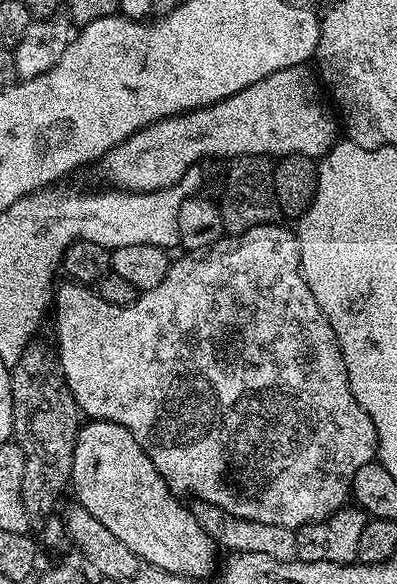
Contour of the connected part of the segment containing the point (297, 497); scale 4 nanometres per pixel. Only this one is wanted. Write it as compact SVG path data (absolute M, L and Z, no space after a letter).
M276 222L264 223L238 235L222 237L214 247L186 254L186 259L174 258L169 264L167 277L163 277L157 287L140 292L131 305L111 305L99 298L96 290L76 281L65 281L57 291L57 299L55 295L55 355L75 397L78 412L82 416L89 415L85 417L90 420L106 419L129 430L174 493L186 491L201 499L197 501L202 504L218 507L240 519L296 529L307 523L317 523L350 502L356 471L377 459L377 434L371 417L361 408L359 401L355 401L355 393L351 393L347 365L343 361L335 329L331 329L331 321L327 321L323 309L319 309L319 301L315 301L315 293L311 293L303 277L297 236L290 228L288 231L277 226Z

